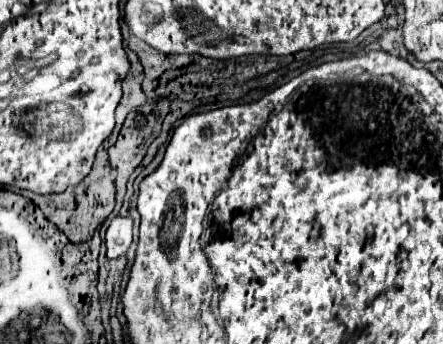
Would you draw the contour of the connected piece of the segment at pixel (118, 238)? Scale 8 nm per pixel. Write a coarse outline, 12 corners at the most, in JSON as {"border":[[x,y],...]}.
{"border":[[115,216],[105,234],[107,258],[119,258],[133,240],[133,220]]}

